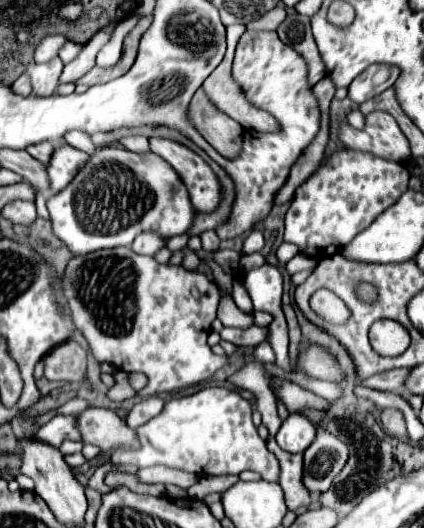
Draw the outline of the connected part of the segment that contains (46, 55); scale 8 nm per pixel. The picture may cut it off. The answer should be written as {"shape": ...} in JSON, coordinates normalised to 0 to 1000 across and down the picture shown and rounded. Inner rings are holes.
{"shape":[[[106,68],[83,91],[83,117],[111,117],[116,110],[130,110],[153,76],[153,68]]]}

